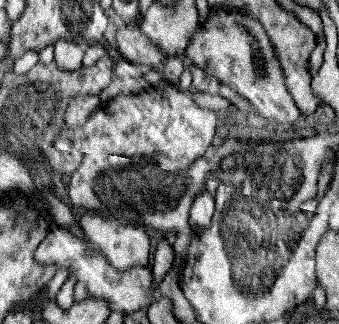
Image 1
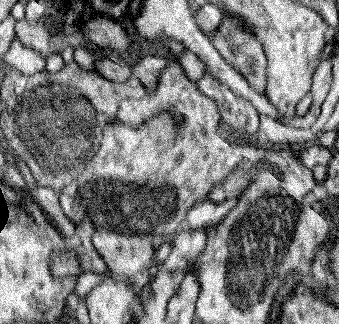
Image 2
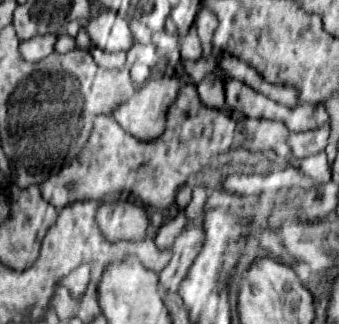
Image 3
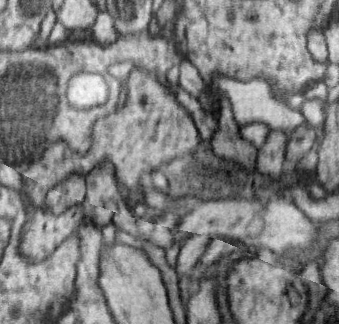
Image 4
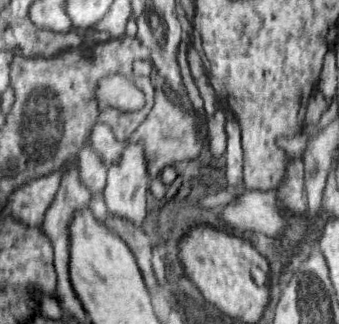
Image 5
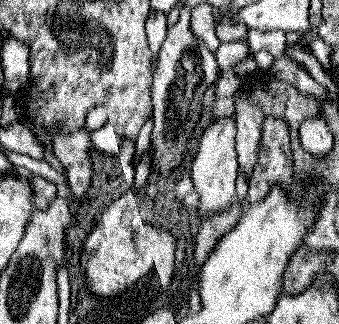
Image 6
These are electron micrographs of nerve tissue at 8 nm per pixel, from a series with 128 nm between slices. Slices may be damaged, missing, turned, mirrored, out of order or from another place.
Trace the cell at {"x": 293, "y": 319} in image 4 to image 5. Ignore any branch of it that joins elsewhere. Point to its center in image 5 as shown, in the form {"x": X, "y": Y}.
{"x": 229, "y": 270}

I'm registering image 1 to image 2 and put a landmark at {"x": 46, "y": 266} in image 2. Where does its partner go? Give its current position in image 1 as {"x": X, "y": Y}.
{"x": 35, "y": 258}

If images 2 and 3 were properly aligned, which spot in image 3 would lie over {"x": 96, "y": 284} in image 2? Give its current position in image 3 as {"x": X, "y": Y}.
{"x": 78, "y": 268}

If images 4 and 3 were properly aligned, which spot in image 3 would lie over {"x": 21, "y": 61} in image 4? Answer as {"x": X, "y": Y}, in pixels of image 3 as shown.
{"x": 36, "y": 67}

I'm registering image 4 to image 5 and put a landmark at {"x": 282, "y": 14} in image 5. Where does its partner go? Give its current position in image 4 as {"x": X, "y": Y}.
{"x": 263, "y": 20}

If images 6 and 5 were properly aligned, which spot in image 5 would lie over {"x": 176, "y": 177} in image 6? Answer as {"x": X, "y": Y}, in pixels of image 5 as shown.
{"x": 166, "y": 159}

